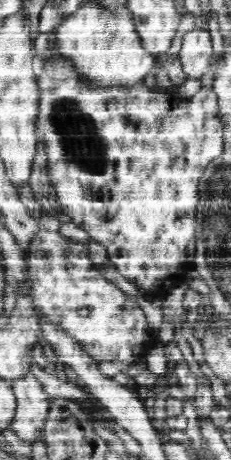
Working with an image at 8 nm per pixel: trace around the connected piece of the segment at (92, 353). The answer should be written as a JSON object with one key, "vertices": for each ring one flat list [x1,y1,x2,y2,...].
{"vertices":[[57,229,40,230,31,249,32,302,42,324,61,329,96,363,138,363,158,345,158,329,148,323,136,297,106,279,88,253,76,253,72,239,66,239]]}

